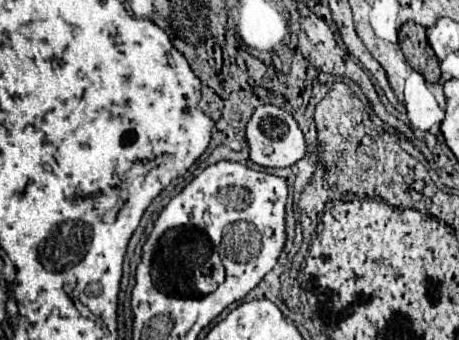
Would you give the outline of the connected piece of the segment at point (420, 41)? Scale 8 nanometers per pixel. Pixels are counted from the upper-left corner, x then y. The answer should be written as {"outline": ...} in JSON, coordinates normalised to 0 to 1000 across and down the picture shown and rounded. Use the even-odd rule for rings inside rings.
{"outline":[[[906,76],[902,94],[876,94],[871,135],[880,165],[889,171],[893,194],[915,212],[932,241],[954,241],[959,235],[959,176],[946,165],[946,147],[932,129],[928,112],[928,82]]]}

